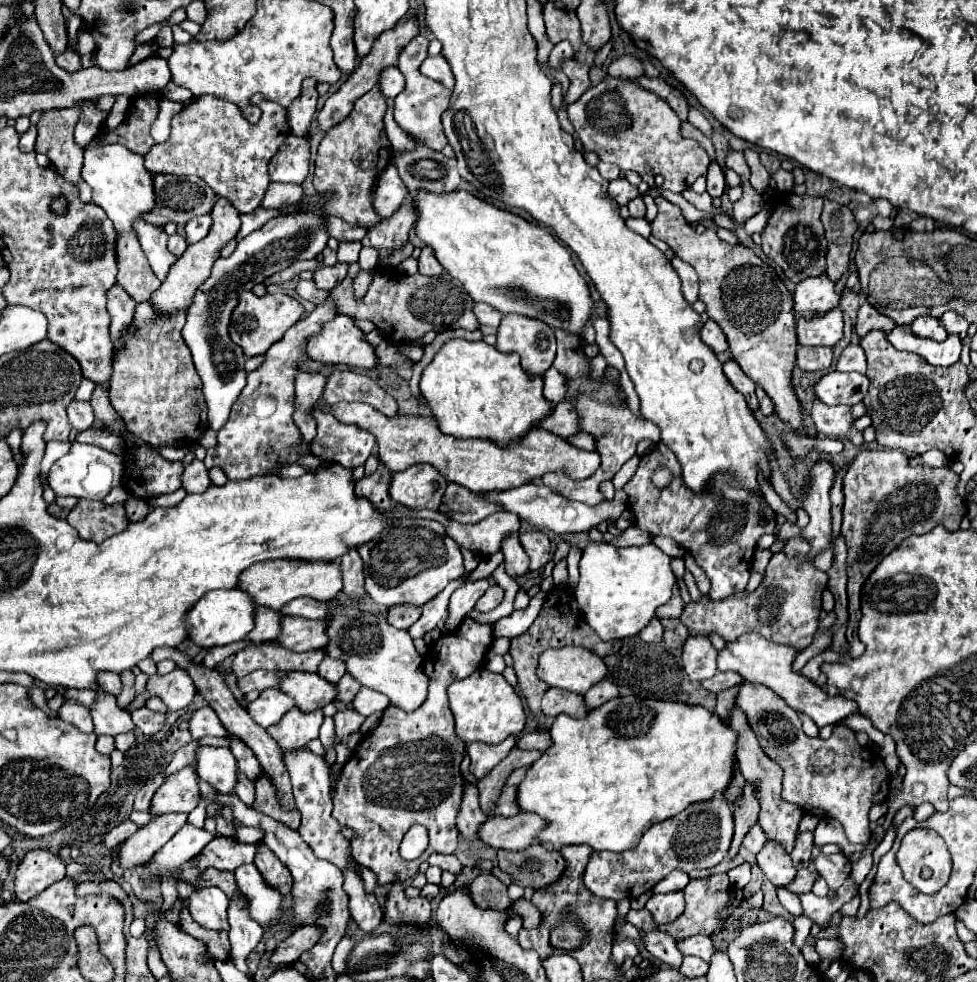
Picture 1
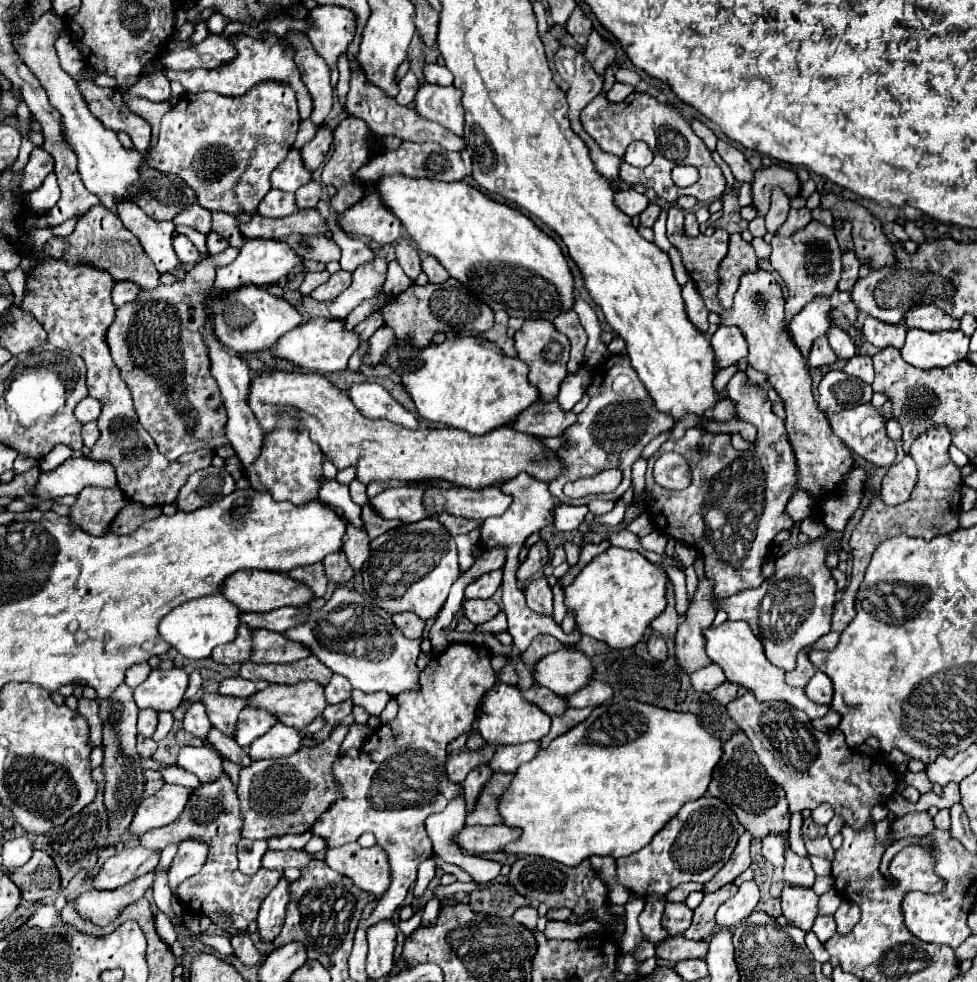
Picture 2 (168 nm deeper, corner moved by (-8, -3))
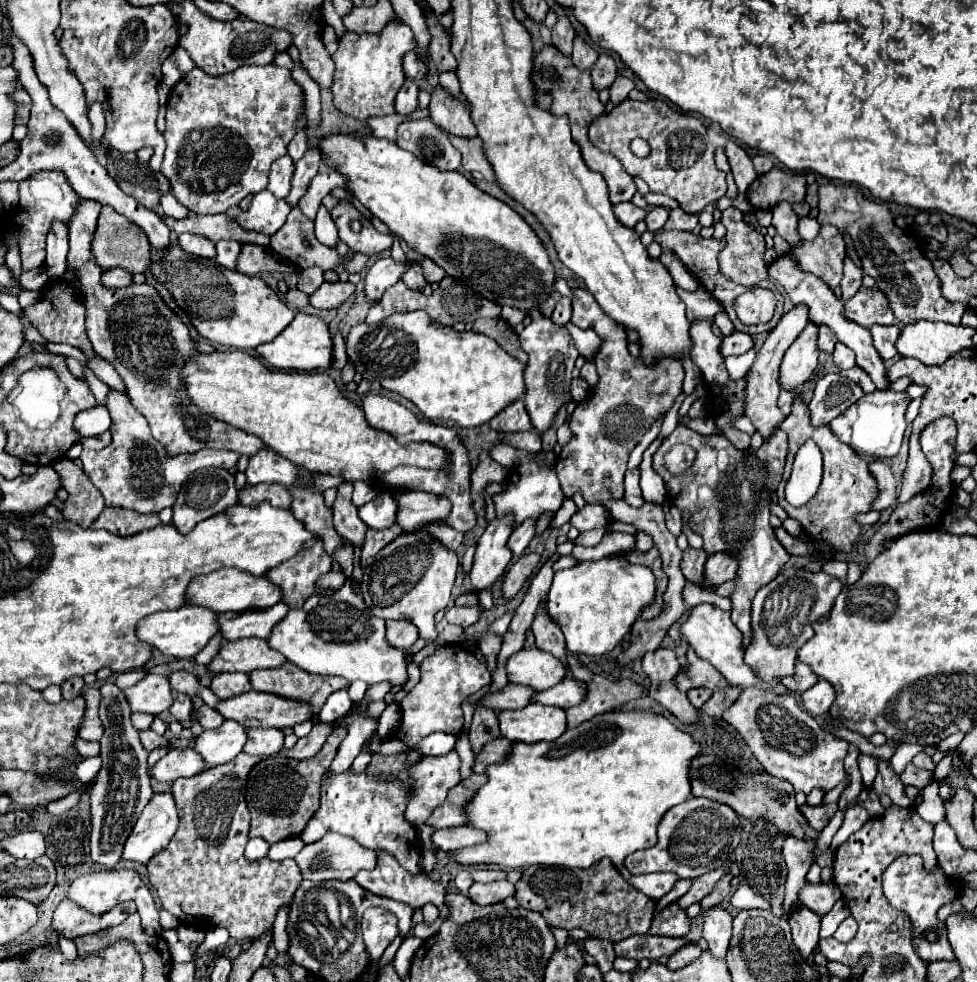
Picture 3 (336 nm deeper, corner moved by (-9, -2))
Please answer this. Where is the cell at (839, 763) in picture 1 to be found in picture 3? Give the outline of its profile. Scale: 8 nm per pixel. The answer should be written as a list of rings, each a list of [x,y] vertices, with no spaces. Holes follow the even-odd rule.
[[[761,687],[743,689],[723,719],[739,731],[765,771],[789,781],[795,791],[809,795],[813,789],[823,789],[827,793],[847,779],[843,759],[849,743],[825,731],[791,693],[775,693]]]

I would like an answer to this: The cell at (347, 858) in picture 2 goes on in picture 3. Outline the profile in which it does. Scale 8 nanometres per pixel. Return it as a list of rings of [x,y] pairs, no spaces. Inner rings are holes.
[[[375,849],[375,855],[379,857],[375,869],[361,869],[353,879],[367,891],[375,893],[375,895],[383,895],[383,897],[389,897],[389,899],[395,899],[395,901],[403,901],[407,905],[411,905],[413,909],[415,907],[423,907],[425,903],[435,903],[441,911],[443,917],[447,917],[447,907],[445,907],[445,887],[439,885],[439,883],[433,883],[431,879],[427,879],[425,875],[417,875],[417,877],[411,877],[409,871],[405,871],[397,861],[395,857],[391,857],[391,853],[383,853],[383,849]]]

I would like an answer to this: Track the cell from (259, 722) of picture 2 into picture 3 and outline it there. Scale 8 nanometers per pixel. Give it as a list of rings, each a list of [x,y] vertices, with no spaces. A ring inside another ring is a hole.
[[[223,721],[217,731],[205,731],[195,741],[195,751],[203,755],[207,769],[235,759],[247,741],[247,727],[237,721]]]

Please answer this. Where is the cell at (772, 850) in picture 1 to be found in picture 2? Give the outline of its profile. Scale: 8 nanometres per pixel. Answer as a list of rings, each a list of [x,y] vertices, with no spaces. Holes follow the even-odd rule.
[[[784,886],[782,914],[790,926],[810,932],[814,918],[818,916],[818,896],[812,890],[794,890],[794,886]]]

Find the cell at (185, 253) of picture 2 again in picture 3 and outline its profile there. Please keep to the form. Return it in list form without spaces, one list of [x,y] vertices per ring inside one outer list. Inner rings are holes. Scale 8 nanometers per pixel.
[[[193,233],[179,235],[179,247],[191,255],[197,255],[197,257],[207,257],[207,259],[215,257],[215,243],[211,243],[205,237],[193,235]]]

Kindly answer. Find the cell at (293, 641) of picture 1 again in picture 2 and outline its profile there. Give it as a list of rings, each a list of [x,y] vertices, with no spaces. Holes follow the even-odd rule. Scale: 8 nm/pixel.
[[[252,630],[250,662],[290,664],[306,656],[310,656],[310,650],[286,640],[284,634],[274,634],[270,630]]]

